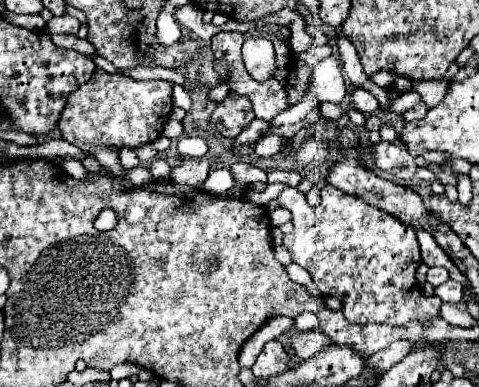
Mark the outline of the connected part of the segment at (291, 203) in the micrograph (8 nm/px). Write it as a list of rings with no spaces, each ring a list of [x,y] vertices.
[[[327,185],[323,189],[323,203],[313,209],[309,207],[305,195],[297,191],[297,187],[285,187],[277,201],[281,207],[293,213],[293,233],[285,235],[283,247],[291,253],[293,263],[305,267],[315,279],[317,287],[323,295],[337,297],[343,303],[343,313],[349,323],[389,323],[389,325],[405,325],[407,321],[427,321],[439,317],[441,301],[437,297],[425,297],[415,285],[415,271],[421,265],[419,243],[415,237],[415,229],[409,225],[401,225],[389,213],[365,203],[359,197],[349,197],[339,189]]]

